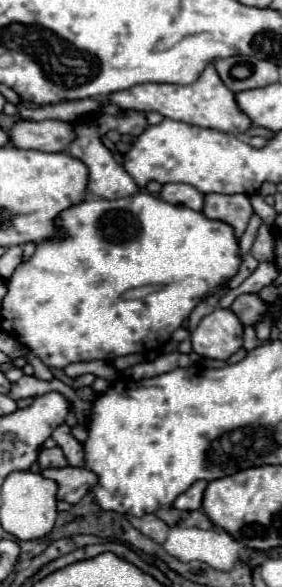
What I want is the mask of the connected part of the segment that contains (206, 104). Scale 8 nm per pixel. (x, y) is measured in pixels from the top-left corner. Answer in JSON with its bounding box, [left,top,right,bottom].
[107,65,251,133]

